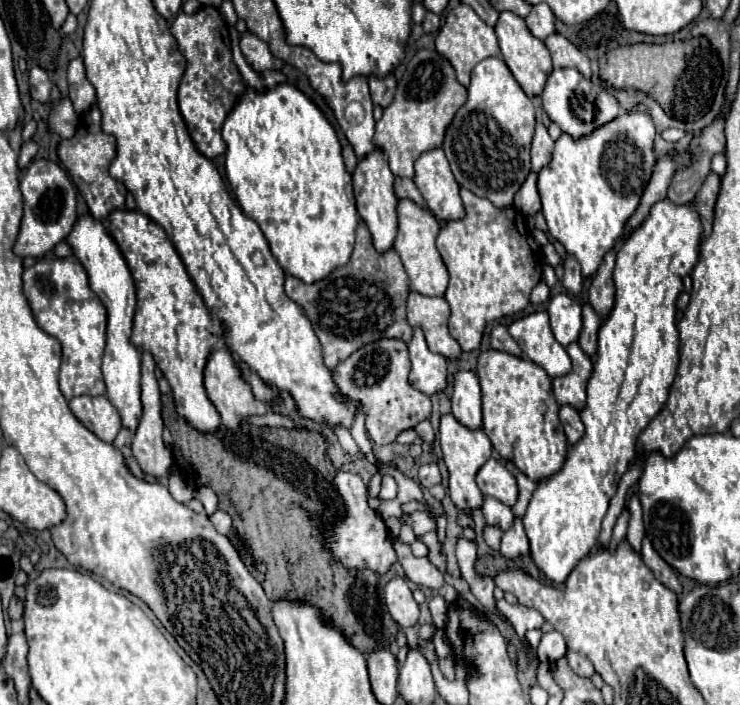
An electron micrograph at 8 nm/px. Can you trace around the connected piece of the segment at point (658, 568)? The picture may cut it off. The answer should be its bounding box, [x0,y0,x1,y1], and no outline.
[642,537,682,595]

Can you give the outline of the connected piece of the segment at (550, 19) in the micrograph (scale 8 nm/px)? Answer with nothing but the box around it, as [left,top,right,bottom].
[526,3,556,39]

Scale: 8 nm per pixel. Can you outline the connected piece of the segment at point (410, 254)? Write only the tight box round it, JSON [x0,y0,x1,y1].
[394,199,448,297]

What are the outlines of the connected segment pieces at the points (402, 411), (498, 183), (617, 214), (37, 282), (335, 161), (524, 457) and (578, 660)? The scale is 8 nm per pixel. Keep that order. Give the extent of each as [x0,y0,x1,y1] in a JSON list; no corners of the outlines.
[[332,339,430,445],[442,57,534,207],[538,103,656,275],[24,255,106,399],[222,83,358,283],[476,349,568,481],[566,651,596,677]]

